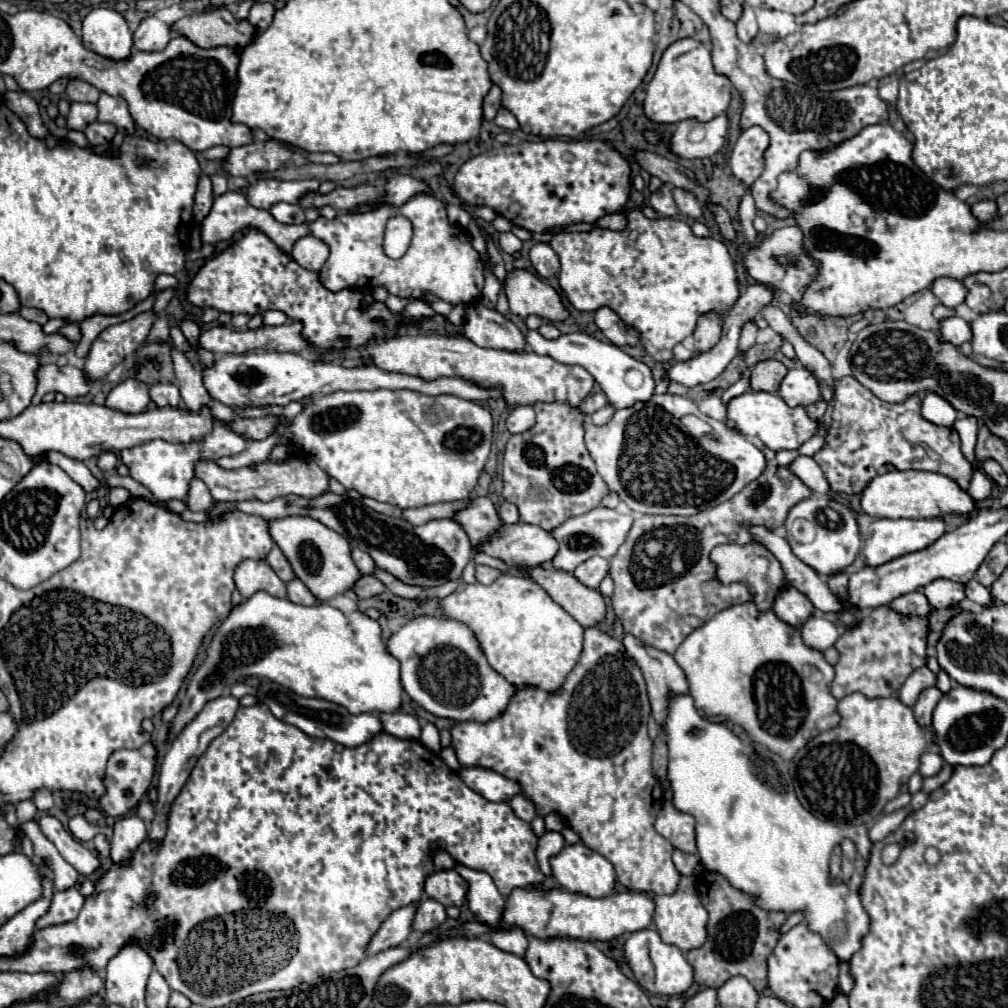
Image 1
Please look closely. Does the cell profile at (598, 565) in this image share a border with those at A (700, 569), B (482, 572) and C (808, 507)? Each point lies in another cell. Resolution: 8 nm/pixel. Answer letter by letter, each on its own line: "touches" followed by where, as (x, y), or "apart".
A: touches (609, 567)
B: apart
C: apart

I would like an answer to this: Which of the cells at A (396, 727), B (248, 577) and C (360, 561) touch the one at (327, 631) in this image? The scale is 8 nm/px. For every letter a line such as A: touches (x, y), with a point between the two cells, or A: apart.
A: touches (389, 711)
B: touches (267, 592)
C: apart

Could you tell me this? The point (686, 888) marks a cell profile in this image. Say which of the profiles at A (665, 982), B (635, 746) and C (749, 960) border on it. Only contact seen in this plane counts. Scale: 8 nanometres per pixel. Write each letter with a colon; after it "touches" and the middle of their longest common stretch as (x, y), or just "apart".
A: touches (666, 942)
B: touches (671, 893)
C: touches (707, 918)

